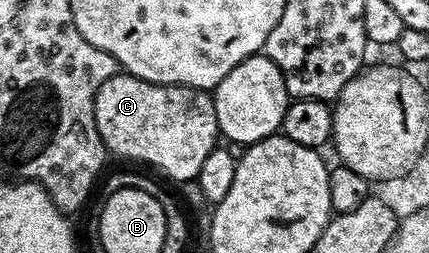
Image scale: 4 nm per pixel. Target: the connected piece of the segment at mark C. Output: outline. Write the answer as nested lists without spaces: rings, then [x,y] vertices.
[[[118,72],[95,96],[95,124],[106,151],[137,162],[150,162],[177,182],[196,179],[203,160],[219,142],[212,93],[190,86],[164,86]]]

